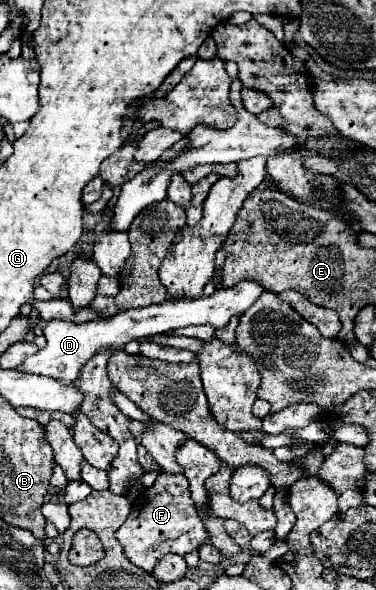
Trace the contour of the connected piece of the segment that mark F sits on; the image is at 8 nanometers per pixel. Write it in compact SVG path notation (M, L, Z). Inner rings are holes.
M160 472L154 486L146 488L134 502L128 520L116 530L116 538L124 548L130 562L146 572L152 572L158 560L166 554L190 554L198 552L202 544L208 544L210 536L204 528L202 518L190 498L190 488L184 474Z

